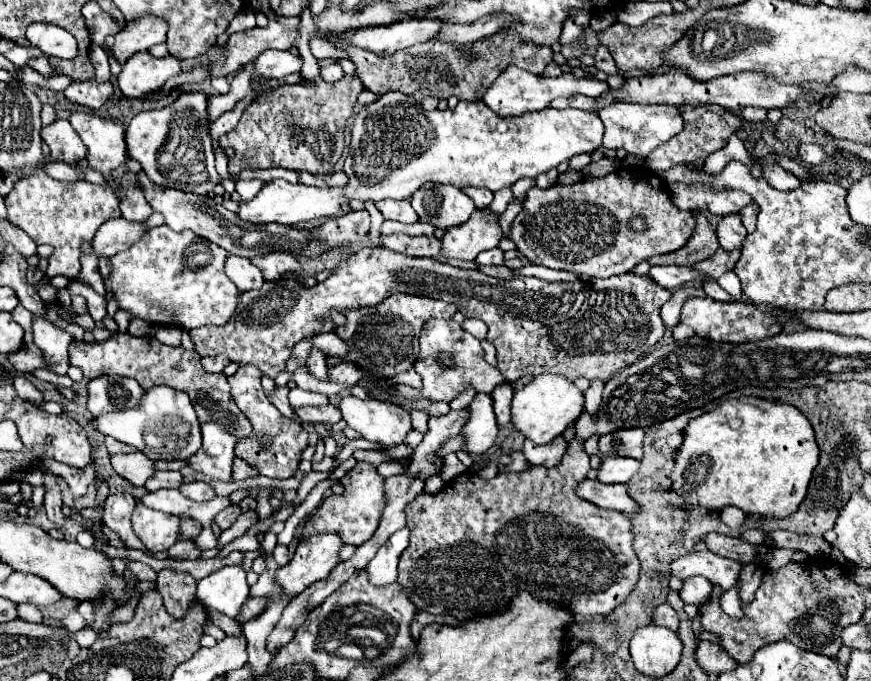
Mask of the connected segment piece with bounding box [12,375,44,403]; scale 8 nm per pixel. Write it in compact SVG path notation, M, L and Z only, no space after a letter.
M16 375L12 385L14 385L14 389L18 391L18 395L20 395L22 399L26 399L26 401L36 401L36 403L44 401L44 399L42 399L42 393L40 393L24 375Z

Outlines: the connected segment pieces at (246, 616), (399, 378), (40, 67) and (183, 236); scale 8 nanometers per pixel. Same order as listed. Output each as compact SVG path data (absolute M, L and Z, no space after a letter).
M248 597L248 601L242 605L236 621L238 621L240 625L248 623L250 619L258 617L258 615L266 609L266 605L268 605L268 597Z
M411 367L410 369L408 369L408 371L399 373L394 377L388 378L387 382L389 385L395 383L407 384L419 390L422 389L422 385L423 385L420 376L414 370L414 367Z
M42 55L42 57L38 57L38 59L30 59L26 65L32 67L34 71L38 71L38 73L44 75L44 77L52 77L52 75L56 75L54 69L52 69L52 65L48 63L48 57L46 57L46 55Z
M160 225L148 229L136 245L110 259L114 269L110 279L106 279L104 283L106 289L114 293L120 309L130 311L132 315L144 319L146 323L176 325L184 329L196 329L204 325L224 325L236 311L236 303L240 297L240 291L224 273L226 257L228 253L222 247L206 241L204 237L198 237L194 231L176 233L168 225Z

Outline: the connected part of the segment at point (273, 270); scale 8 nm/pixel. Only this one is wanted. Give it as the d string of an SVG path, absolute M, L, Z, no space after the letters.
M266 253L258 257L250 257L250 261L264 273L266 281L276 281L284 273L300 273L300 263L288 253Z

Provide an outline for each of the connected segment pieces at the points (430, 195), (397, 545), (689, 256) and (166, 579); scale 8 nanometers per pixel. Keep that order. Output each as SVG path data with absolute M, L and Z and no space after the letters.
M424 185L412 197L412 207L420 221L438 229L450 229L466 223L476 209L472 199L452 185Z
M408 527L396 531L386 545L382 545L376 553L376 557L366 565L366 573L368 573L368 581L376 587L384 587L390 583L396 583L396 569L398 569L398 559L400 553L406 549L408 545Z
M696 211L696 229L694 229L690 241L674 253L650 257L648 263L650 265L696 265L696 263L712 257L718 247L720 247L720 243L716 239L714 227L710 225L710 221L706 219L704 213Z
M164 569L158 573L158 591L164 599L164 605L172 617L184 619L186 611L192 603L198 603L196 599L196 581L190 573L178 573Z

